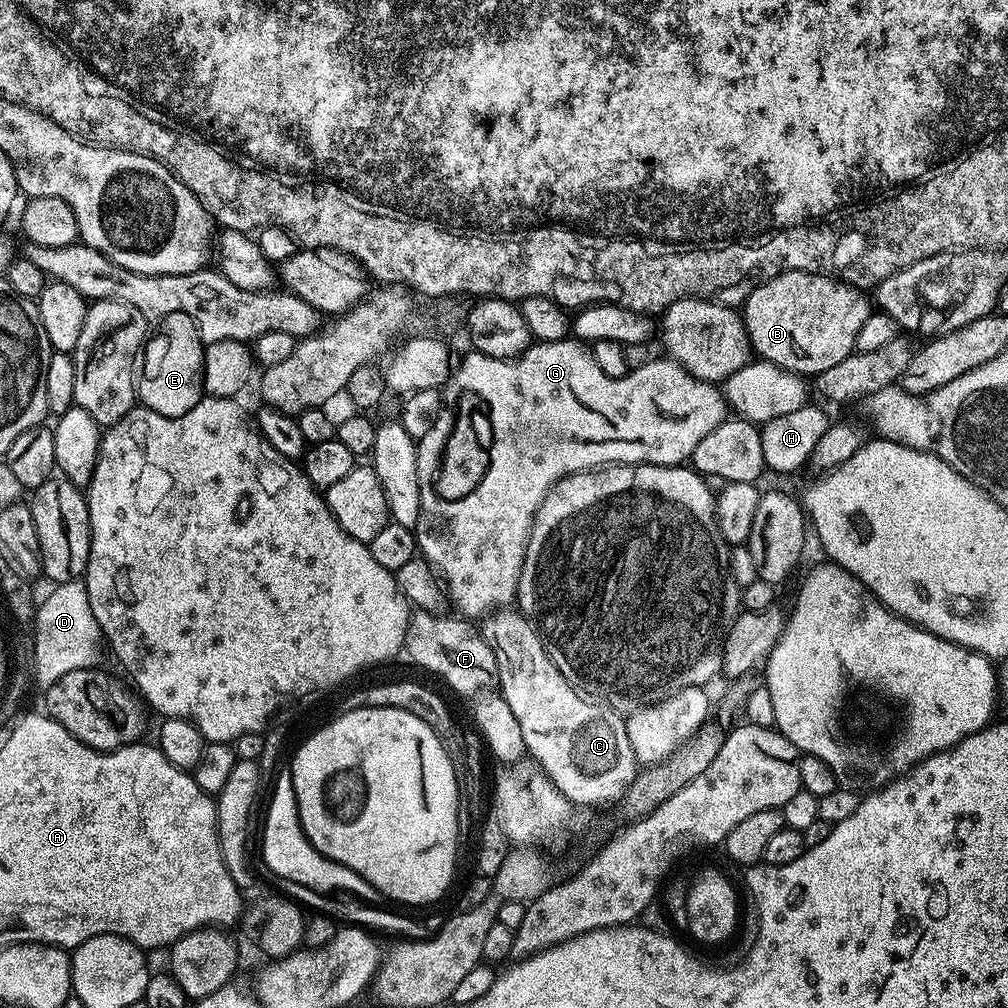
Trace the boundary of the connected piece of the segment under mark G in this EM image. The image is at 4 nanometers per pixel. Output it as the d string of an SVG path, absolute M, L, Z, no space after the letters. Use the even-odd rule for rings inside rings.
M565 338L558 342L533 343L522 356L515 360L495 360L475 350L469 351L469 353L469 356L461 364L459 361L453 377L445 384L444 397L449 405L453 404L454 394L462 394L462 384L466 384L468 388L476 388L476 392L484 392L484 396L488 396L488 404L492 404L492 420L496 424L496 452L492 452L492 472L488 472L488 480L484 480L484 484L480 484L480 488L476 488L476 496L468 496L468 500L464 500L464 504L438 504L436 502L436 498L438 498L436 485L424 488L421 499L422 510L419 511L419 521L414 529L416 543L423 559L434 565L439 575L446 581L451 599L452 596L456 599L457 606L462 610L461 615L466 618L483 617L486 610L495 606L507 605L515 597L524 561L524 551L530 544L532 519L535 518L544 496L557 480L562 480L565 476L572 476L575 472L587 472L614 464L683 465L691 457L694 446L698 446L698 442L702 442L702 438L706 438L706 434L710 434L710 430L714 430L730 416L729 401L715 383L699 380L687 368L682 367L671 358L663 358L664 360L652 358L649 359L646 366L633 368L622 378L609 378L606 374L602 374L598 362L594 362L591 347L575 338Z

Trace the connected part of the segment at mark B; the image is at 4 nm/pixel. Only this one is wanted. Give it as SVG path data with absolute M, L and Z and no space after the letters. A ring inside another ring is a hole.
M780 272L777 276L765 279L763 282L757 283L748 299L742 305L742 315L744 325L748 331L748 337L752 342L752 348L755 355L761 360L768 360L771 364L777 364L779 368L785 368L791 372L798 372L805 378L816 378L820 373L830 370L830 366L838 366L838 362L842 362L842 358L852 355L856 351L856 339L858 338L858 330L862 330L862 325L866 322L866 318L870 318L870 314L874 310L874 304L871 299L869 301L856 288L851 288L848 284L843 284L843 279L833 278L828 274L818 272Z

